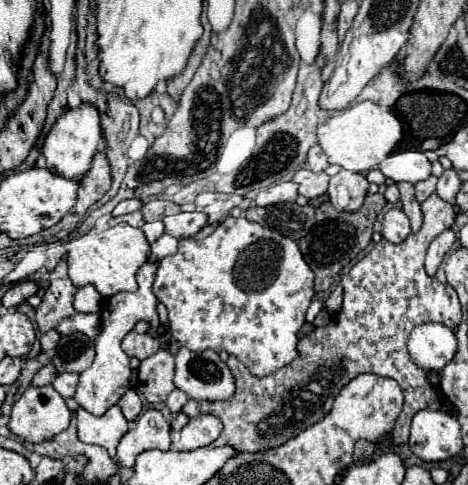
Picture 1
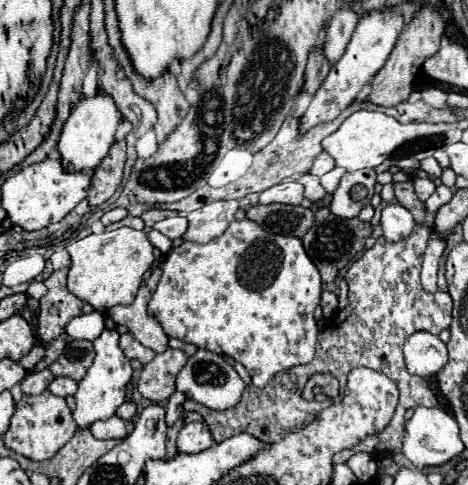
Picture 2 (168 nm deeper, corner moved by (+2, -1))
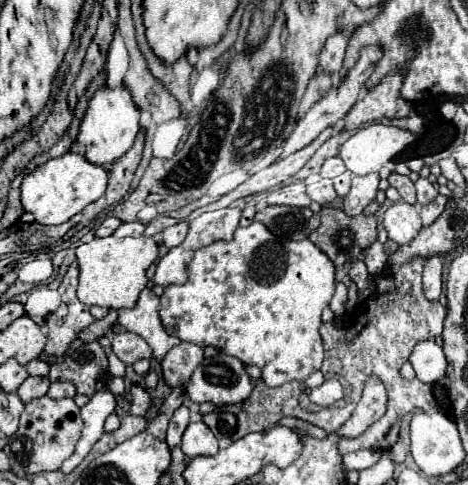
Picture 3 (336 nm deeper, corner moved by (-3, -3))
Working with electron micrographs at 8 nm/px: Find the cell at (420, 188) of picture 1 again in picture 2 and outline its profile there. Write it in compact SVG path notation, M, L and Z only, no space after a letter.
M418 177L418 179L414 179L414 189L416 189L416 195L418 195L418 199L424 203L432 193L434 193L434 189L436 189L436 185L432 183L432 179L428 179L428 177Z

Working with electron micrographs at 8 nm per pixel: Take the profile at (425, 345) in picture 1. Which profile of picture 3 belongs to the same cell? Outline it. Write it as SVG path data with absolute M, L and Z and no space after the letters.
M421 341L411 353L411 365L417 373L417 379L423 383L437 383L447 369L447 359L443 347L435 341Z

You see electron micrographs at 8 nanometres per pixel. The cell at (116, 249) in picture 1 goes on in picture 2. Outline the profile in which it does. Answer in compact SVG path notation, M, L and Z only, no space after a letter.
M130 227L104 231L100 235L88 235L76 243L70 243L66 249L72 259L68 273L68 289L100 313L108 311L114 305L132 303L144 273L156 261L154 247L150 245L146 233Z

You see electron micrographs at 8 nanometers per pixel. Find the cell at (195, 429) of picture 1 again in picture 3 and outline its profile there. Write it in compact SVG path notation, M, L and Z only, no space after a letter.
M203 421L189 423L183 433L181 451L191 459L199 455L215 455L219 451L217 437L211 433L211 429Z

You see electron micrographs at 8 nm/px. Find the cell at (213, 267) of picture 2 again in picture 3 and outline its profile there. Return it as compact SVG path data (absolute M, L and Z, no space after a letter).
M251 223L249 227L239 227L235 231L233 241L215 241L209 247L203 247L195 253L191 265L189 265L189 279L185 285L167 285L163 295L161 295L161 309L159 309L159 317L165 325L165 329L179 337L181 341L187 343L195 343L199 347L215 347L227 355L233 355L237 359L241 359L245 365L257 365L263 371L263 381L269 387L279 387L283 383L289 381L305 381L311 373L321 369L323 363L323 345L321 345L321 335L319 335L319 325L321 325L321 311L329 305L331 297L335 291L335 267L333 261L309 239L303 241L283 241L277 239L263 223Z

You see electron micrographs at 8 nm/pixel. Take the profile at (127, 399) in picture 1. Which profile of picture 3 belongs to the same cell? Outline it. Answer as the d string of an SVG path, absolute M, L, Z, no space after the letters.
M131 385L131 415L145 415L149 407L153 405L153 399L145 387Z

